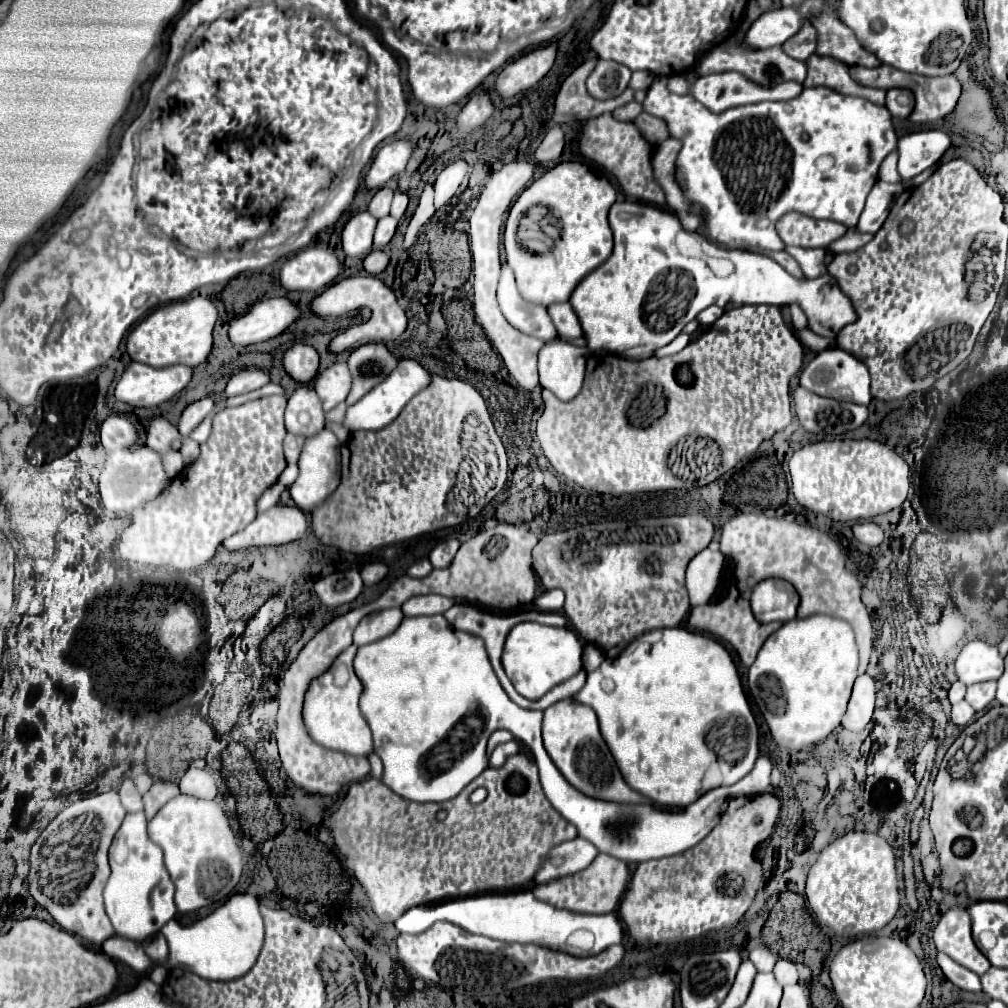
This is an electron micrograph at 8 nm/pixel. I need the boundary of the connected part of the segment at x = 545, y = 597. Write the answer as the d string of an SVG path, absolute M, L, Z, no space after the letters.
M551 589L551 591L543 591L537 599L535 605L541 611L561 611L563 607L563 591L561 589Z

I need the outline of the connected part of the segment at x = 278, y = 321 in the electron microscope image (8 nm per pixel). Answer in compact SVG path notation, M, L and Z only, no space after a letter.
M265 299L255 303L249 313L231 323L229 339L237 347L263 343L287 331L287 327L291 327L297 317L301 317L301 307L297 307L291 299Z

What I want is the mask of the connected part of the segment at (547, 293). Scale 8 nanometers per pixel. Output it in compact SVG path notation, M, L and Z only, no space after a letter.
M575 161L557 163L553 169L545 171L539 179L535 179L529 189L521 193L521 197L515 203L517 213L533 205L545 205L561 221L561 239L551 251L541 255L529 253L529 249L521 247L521 243L517 241L517 233L505 233L503 241L507 263L515 271L519 293L527 301L541 303L545 307L551 303L569 301L579 281L593 269L597 269L611 255L613 235L607 223L607 211L615 203L615 197L617 193L605 177L593 175L587 165Z

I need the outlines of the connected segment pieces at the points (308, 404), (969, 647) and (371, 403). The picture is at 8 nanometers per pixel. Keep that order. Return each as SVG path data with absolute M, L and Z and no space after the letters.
M299 385L289 397L285 409L285 425L289 433L301 437L317 435L325 425L325 411L311 385Z
M985 641L967 643L955 661L957 677L965 685L999 679L1003 669L1003 657L999 655L999 649Z
M411 359L401 361L401 365L381 385L377 385L361 401L357 401L355 405L351 405L347 409L343 425L351 431L379 431L379 429L385 429L389 423L393 423L397 419L397 415L403 411L403 407L407 405L407 401L415 393L419 393L421 389L431 385L431 379L433 379L431 373L425 371L417 361L411 361Z

